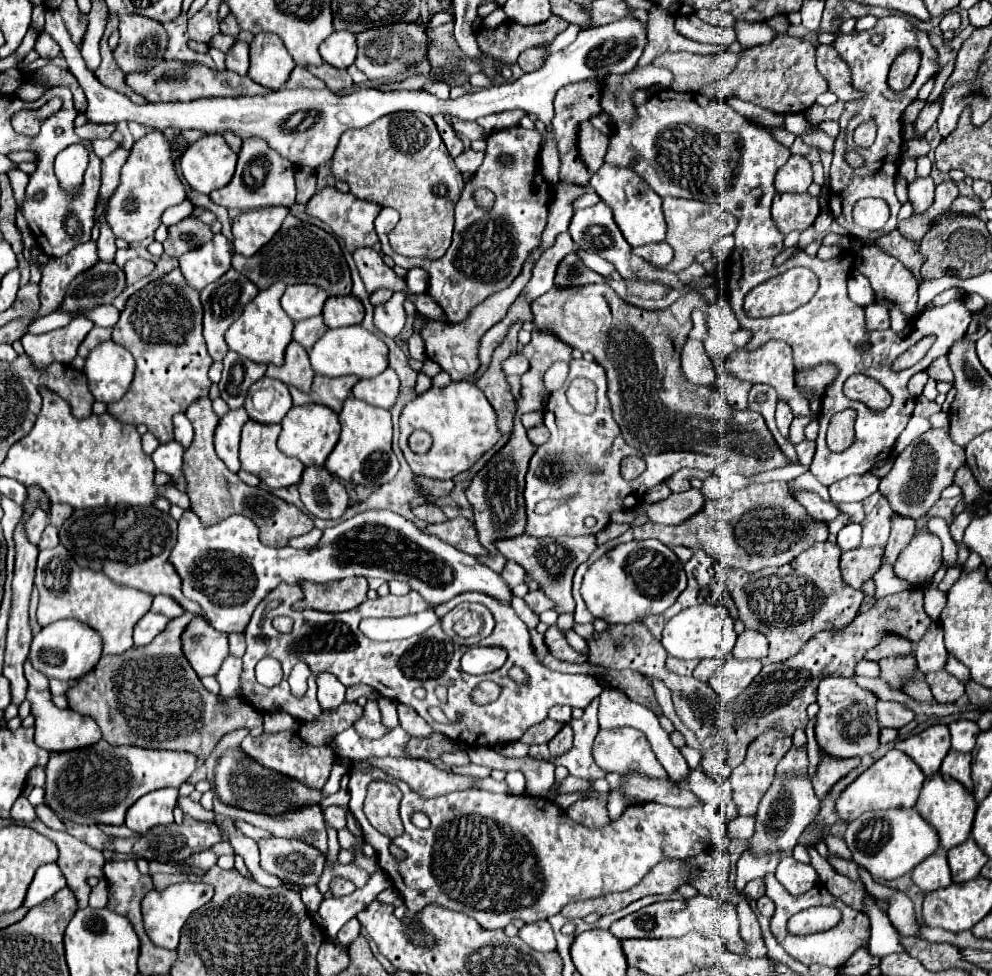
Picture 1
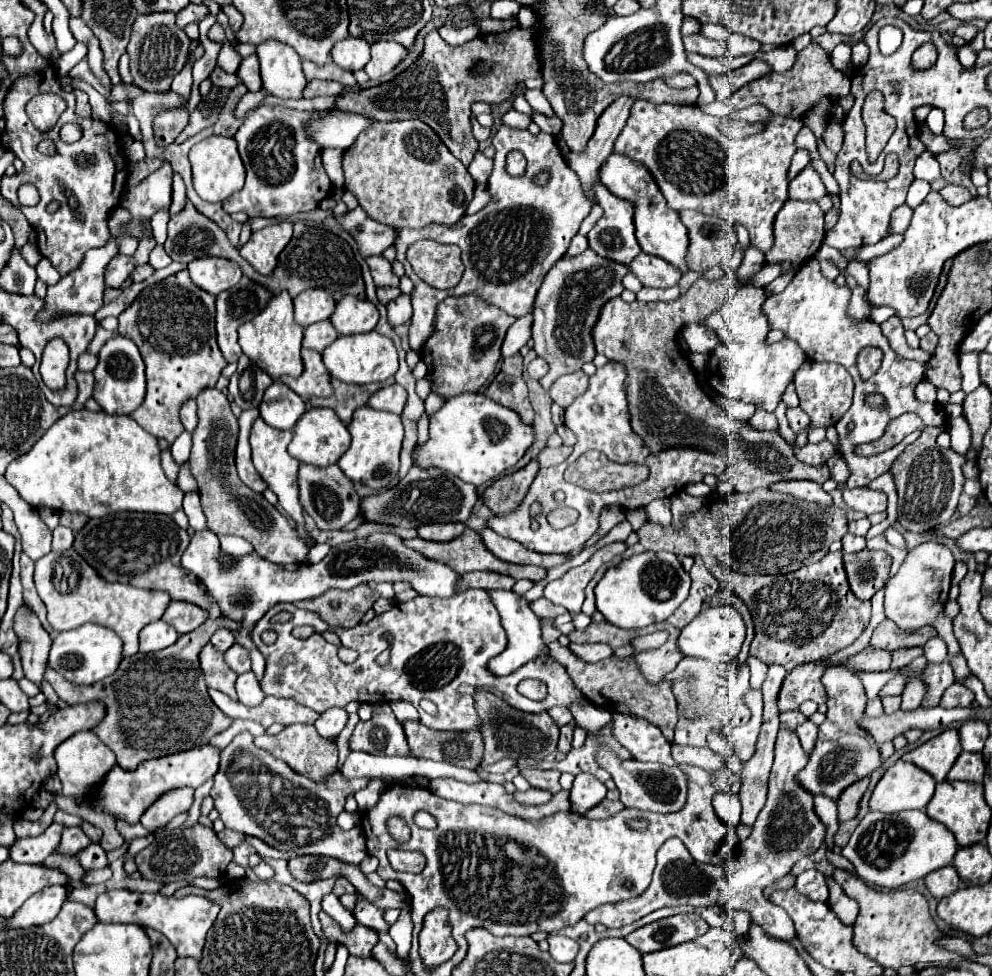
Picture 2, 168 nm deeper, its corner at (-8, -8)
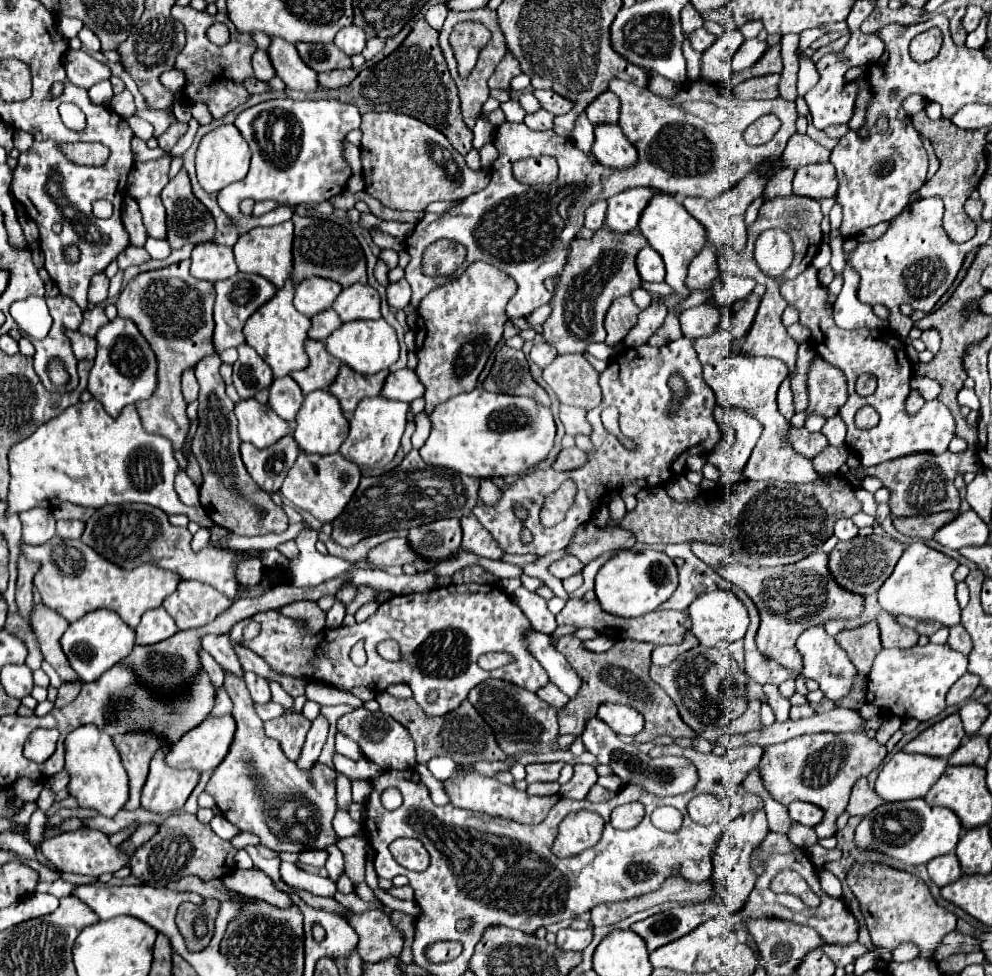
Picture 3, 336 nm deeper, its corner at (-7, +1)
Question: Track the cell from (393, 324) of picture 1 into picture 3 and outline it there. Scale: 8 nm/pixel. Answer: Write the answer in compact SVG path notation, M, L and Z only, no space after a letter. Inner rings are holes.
M400 279L396 283L388 285L388 305L394 309L404 309L410 303L412 289L406 279Z

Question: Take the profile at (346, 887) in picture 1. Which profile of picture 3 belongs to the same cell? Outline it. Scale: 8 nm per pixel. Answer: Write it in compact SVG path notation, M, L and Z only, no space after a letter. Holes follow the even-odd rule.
M330 845L326 847L326 853L328 853L328 861L326 861L326 871L328 871L328 877L332 881L338 881L340 873L344 871L344 859L342 859L342 853L336 845Z

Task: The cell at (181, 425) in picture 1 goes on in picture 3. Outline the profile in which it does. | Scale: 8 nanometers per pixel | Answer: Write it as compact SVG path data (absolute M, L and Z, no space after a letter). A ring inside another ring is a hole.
M186 369L182 373L182 393L188 403L198 397L198 381L194 377L194 369Z

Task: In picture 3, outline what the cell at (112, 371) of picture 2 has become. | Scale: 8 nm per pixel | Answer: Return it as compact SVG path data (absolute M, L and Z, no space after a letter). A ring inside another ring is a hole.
M116 317L96 333L96 341L98 341L98 351L94 367L90 369L88 391L92 393L94 399L98 399L104 405L108 415L118 417L126 405L138 403L154 395L154 389L158 385L158 371L156 371L158 361L148 341L134 325L134 321Z

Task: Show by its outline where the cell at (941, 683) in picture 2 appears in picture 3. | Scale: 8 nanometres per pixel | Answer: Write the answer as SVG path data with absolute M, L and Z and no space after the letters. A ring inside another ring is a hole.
M928 643L924 647L914 645L910 649L882 649L868 673L866 701L880 707L882 713L900 719L928 721L946 709L946 693L966 673L966 667L968 657L952 651L946 643Z

